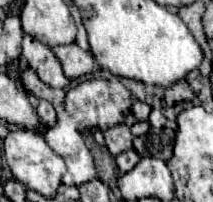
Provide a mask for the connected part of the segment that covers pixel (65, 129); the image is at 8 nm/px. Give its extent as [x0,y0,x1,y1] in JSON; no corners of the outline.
[45,78,133,186]

